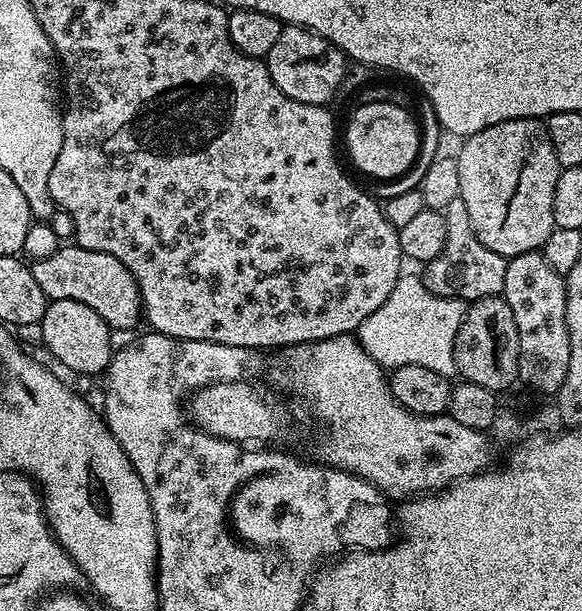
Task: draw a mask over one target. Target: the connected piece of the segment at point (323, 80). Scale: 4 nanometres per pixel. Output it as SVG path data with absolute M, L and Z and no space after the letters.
M291 25L281 30L266 62L274 85L278 85L278 89L282 89L286 97L310 105L331 104L331 99L337 98L346 70L346 56L343 51L339 51L333 43L326 41L318 33Z

